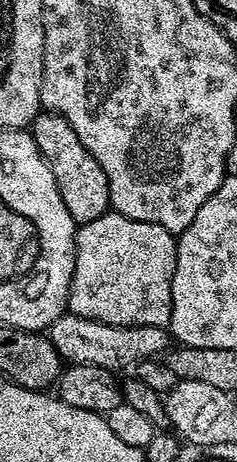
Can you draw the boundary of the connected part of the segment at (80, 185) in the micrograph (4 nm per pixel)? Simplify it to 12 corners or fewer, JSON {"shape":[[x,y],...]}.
{"shape":[[39,111],[32,135],[75,225],[111,211],[108,178],[76,130]]}

